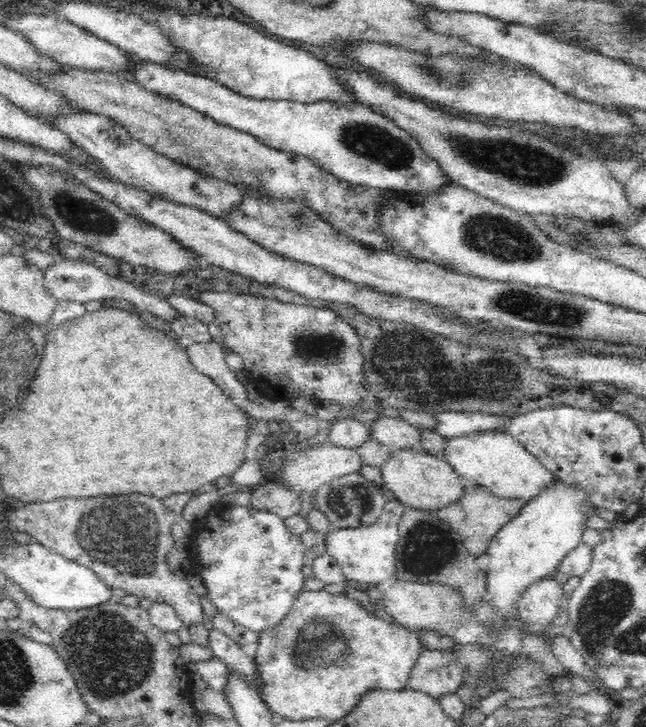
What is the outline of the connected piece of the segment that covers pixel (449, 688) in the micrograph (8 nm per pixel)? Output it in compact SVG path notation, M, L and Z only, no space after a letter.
M426 650L422 653L420 662L412 670L410 688L424 692L433 698L440 699L446 694L457 694L463 680L463 668L457 662L457 657L451 650Z

